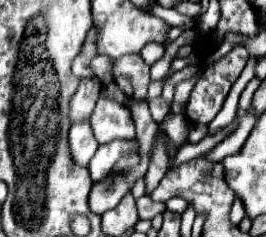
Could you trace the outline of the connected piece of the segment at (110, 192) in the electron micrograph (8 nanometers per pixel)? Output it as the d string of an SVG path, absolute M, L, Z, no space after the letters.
M144 152L142 158L140 158L140 164L136 168L132 168L130 174L116 176L114 180L108 176L106 180L94 184L92 190L90 190L90 198L88 198L90 210L94 214L104 214L108 210L112 210L114 206L118 206L118 202L134 186L134 182L146 174L146 168L148 168L148 162L150 162L148 158L150 156Z

